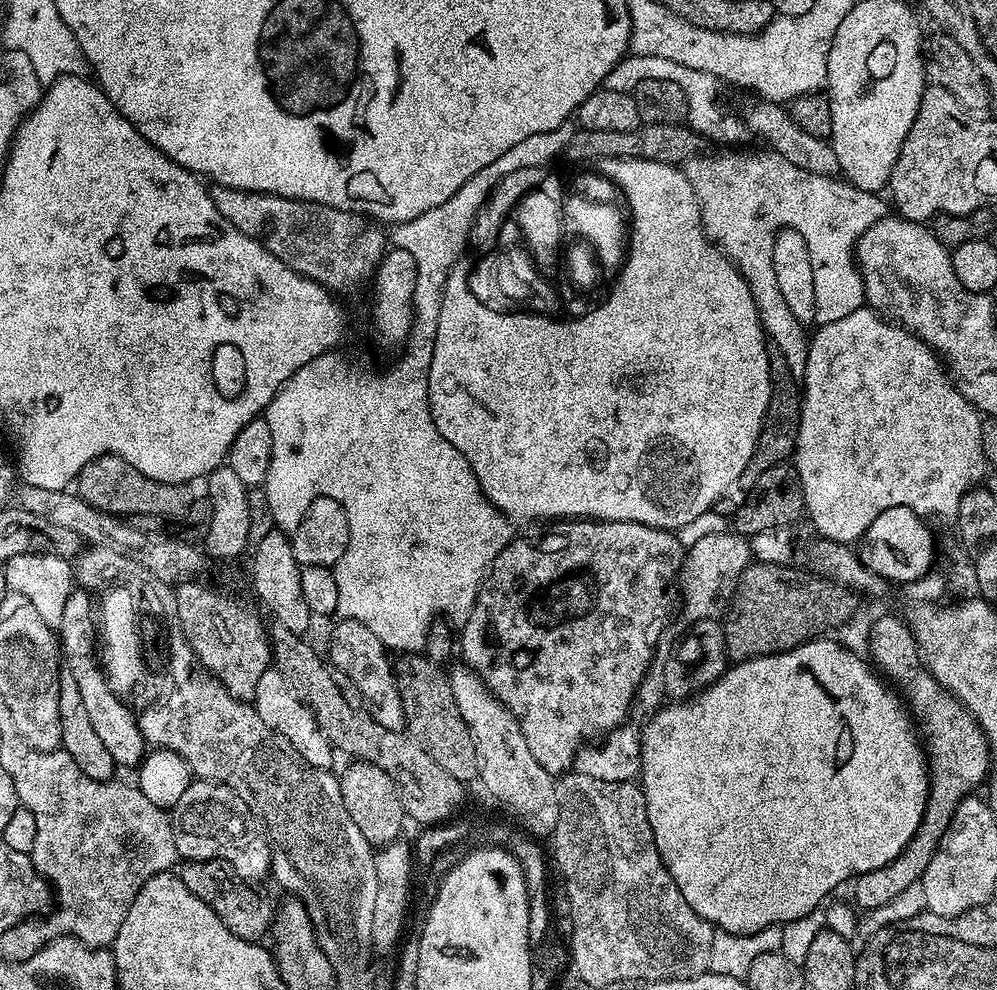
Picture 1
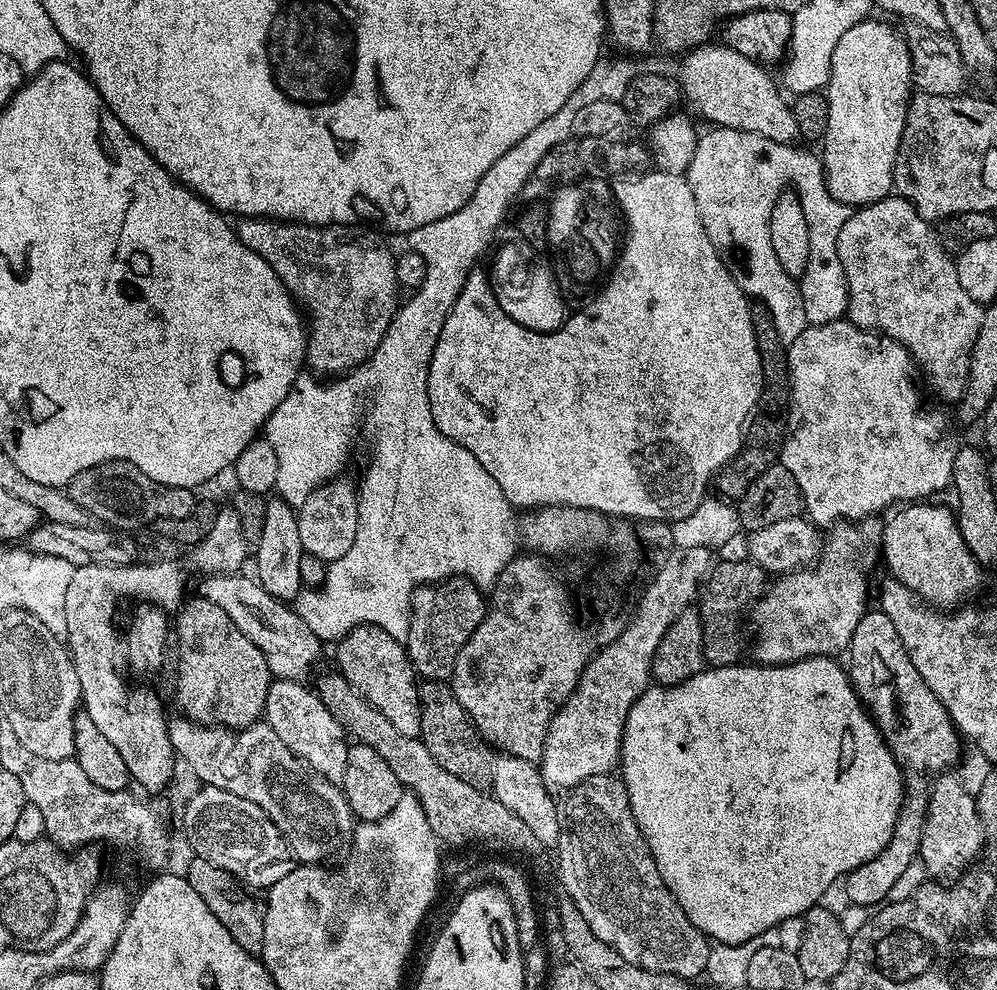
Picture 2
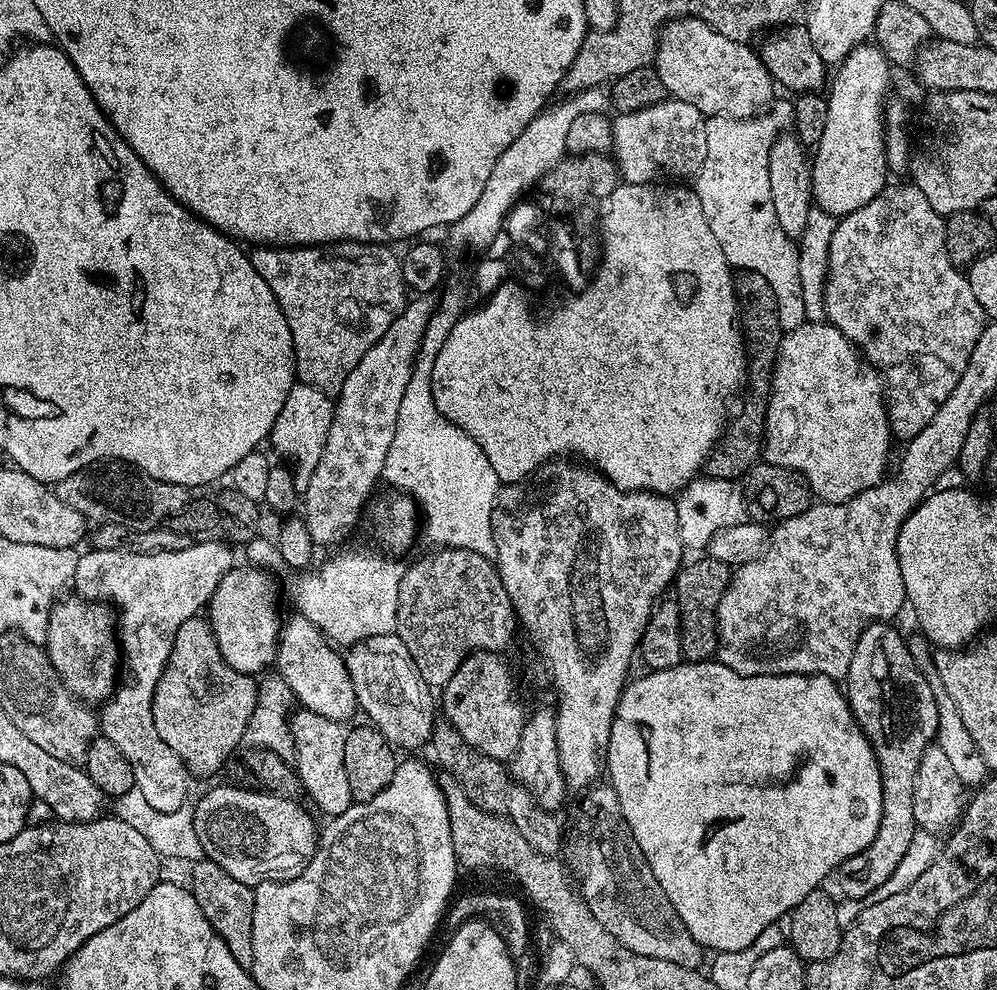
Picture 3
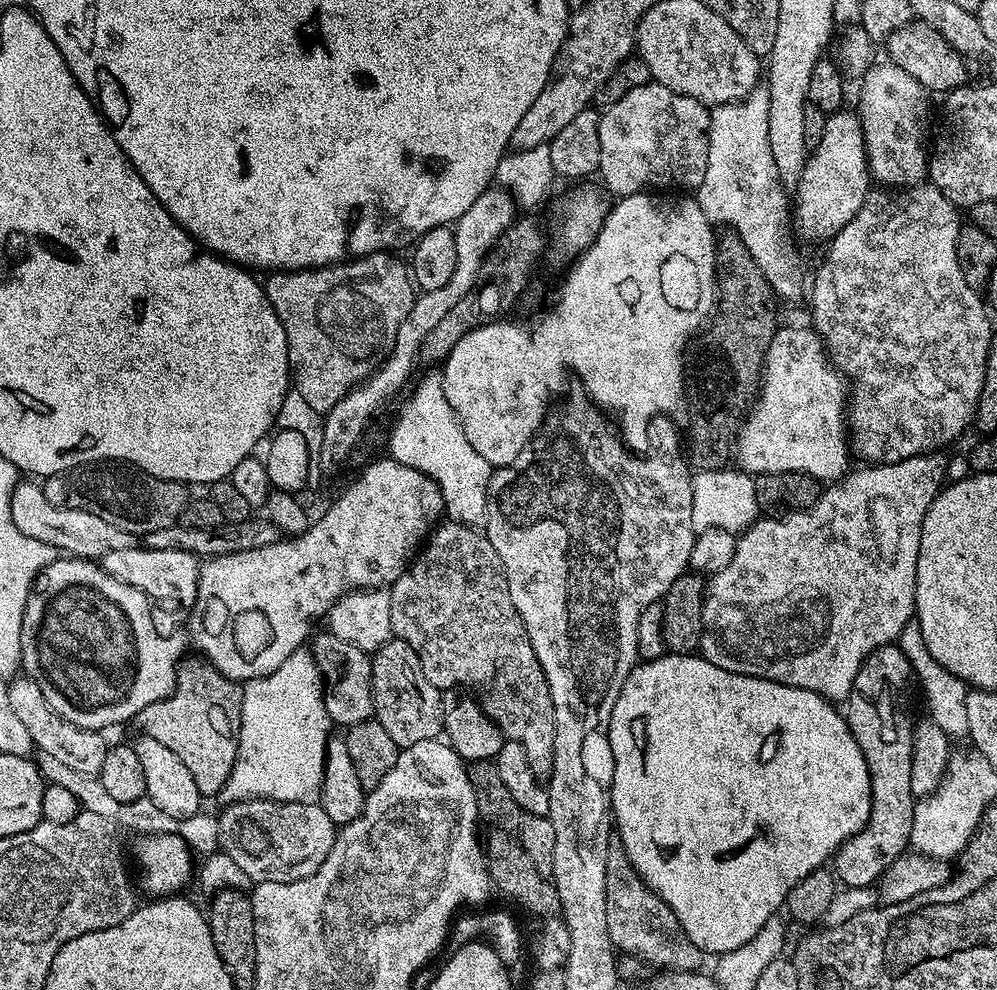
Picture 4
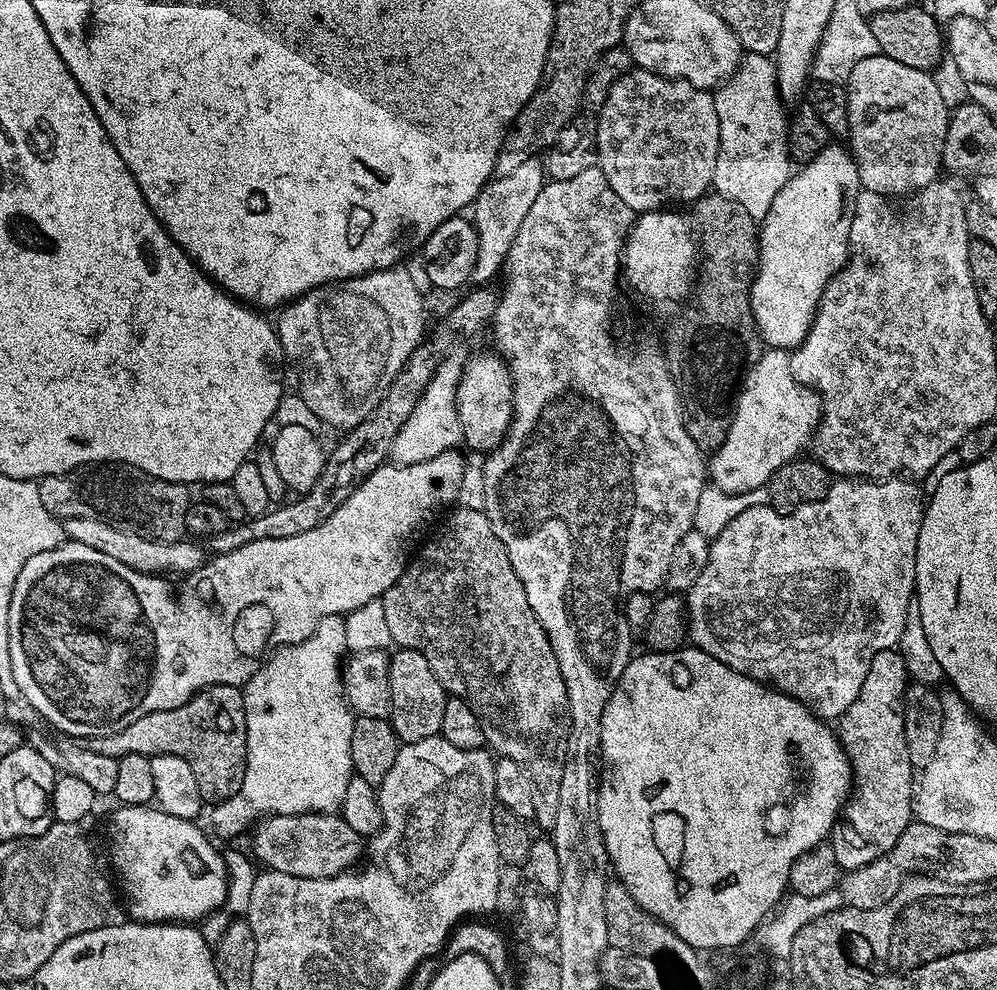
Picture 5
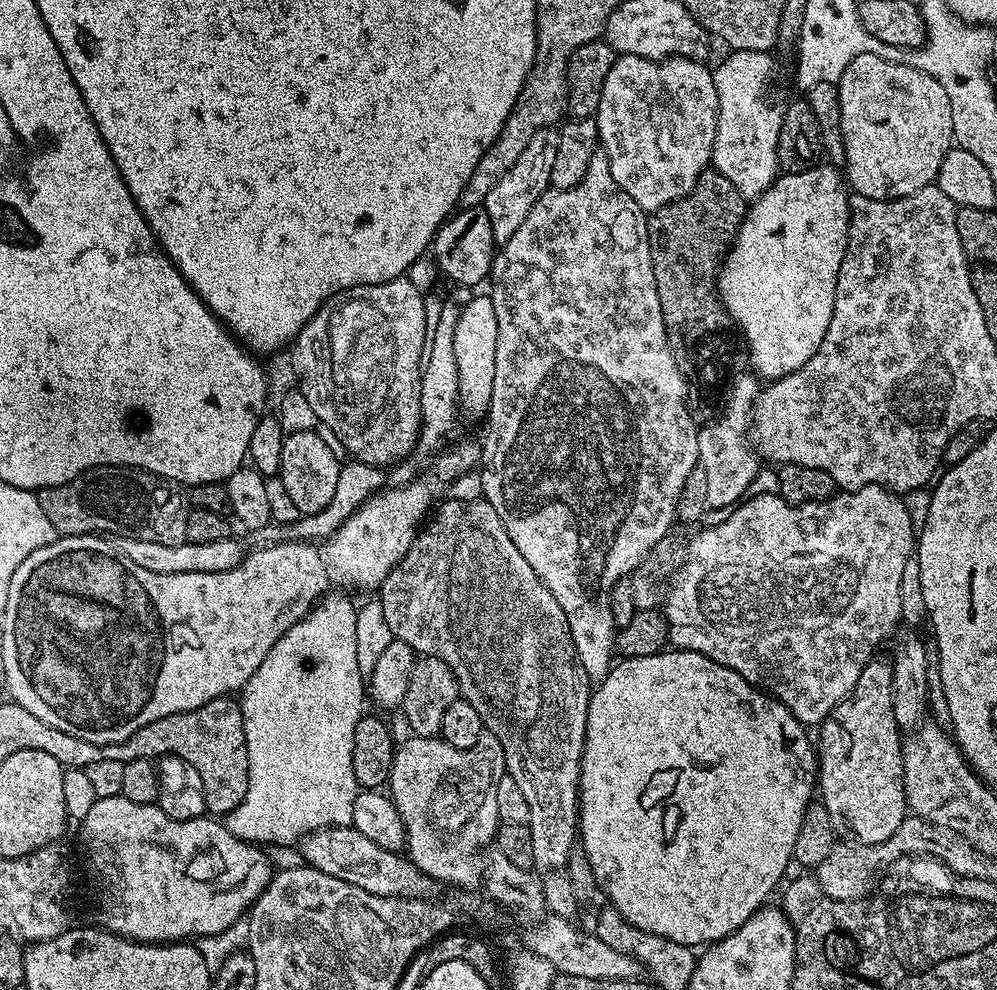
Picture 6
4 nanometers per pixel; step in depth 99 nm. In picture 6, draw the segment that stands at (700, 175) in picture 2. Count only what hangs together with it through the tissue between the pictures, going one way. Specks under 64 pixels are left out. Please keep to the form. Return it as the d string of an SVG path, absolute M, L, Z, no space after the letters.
M732 50L729 56L712 68L714 90L718 90L718 130L714 134L714 150L711 167L722 174L751 202L761 196L775 182L780 163L778 162L778 130L782 130L785 105L772 97L772 56L762 50Z

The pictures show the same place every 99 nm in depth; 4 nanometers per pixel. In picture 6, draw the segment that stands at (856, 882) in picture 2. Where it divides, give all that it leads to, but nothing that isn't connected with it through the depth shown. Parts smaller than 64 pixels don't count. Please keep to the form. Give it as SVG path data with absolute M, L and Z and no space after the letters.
M874 658L862 670L862 678L854 690L828 717L818 725L818 796L826 806L830 818L841 833L849 832L858 844L886 842L904 817L909 815L904 789L904 767L902 766L902 733L894 718L892 687L894 670L891 659Z

